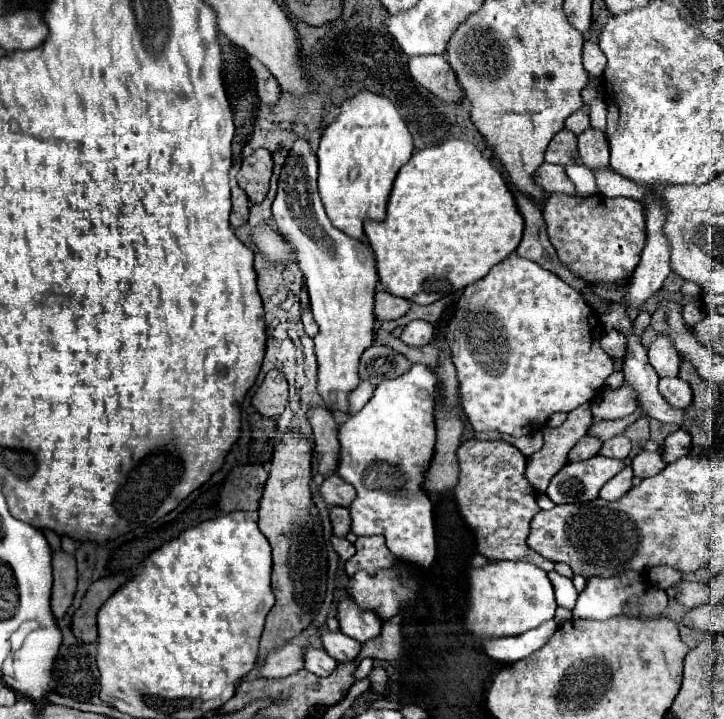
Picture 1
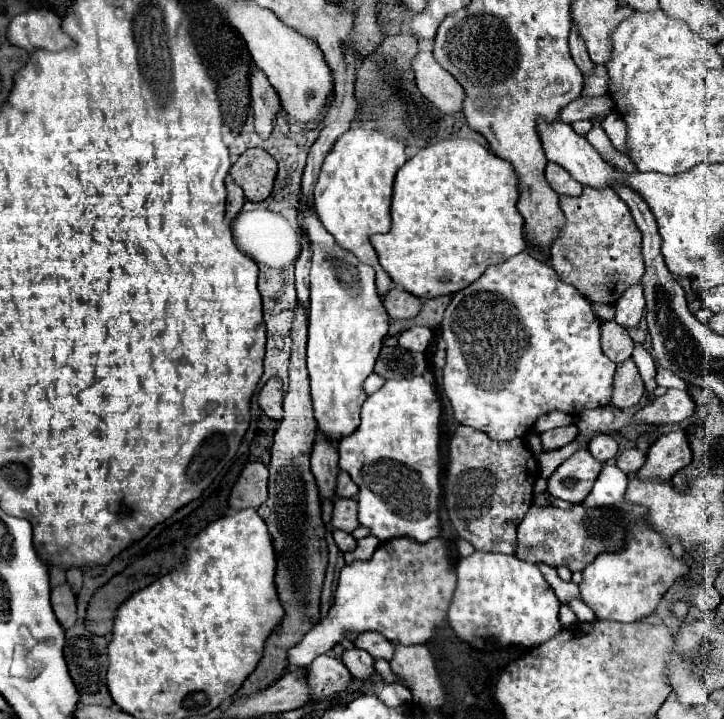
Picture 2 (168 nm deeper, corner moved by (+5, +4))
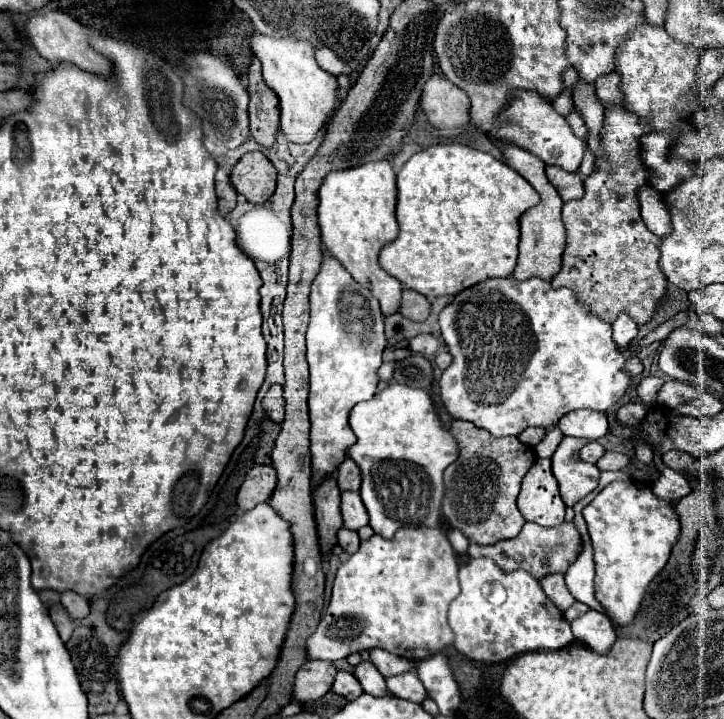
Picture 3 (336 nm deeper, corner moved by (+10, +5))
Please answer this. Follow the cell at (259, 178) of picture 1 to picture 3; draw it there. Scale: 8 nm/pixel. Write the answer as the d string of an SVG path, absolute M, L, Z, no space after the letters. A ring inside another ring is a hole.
M250 151L232 167L230 183L250 203L258 205L268 201L274 193L276 169L260 151Z

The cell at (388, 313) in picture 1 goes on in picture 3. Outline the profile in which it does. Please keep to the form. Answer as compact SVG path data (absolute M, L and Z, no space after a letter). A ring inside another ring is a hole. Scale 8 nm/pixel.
M404 289L398 313L410 321L426 321L428 313L430 313L430 301L416 291Z

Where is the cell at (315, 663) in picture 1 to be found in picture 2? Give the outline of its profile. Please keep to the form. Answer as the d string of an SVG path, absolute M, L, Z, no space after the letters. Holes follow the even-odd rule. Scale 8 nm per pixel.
M319 656L315 658L315 662L307 668L309 676L309 688L313 692L313 700L335 694L335 692L343 692L351 686L353 676L347 670L347 666L331 656Z

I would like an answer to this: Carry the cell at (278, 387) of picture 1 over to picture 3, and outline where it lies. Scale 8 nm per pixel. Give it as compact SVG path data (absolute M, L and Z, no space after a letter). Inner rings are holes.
M272 385L268 393L262 399L262 407L268 413L268 417L276 423L282 423L284 419L284 397L282 397L282 385Z

